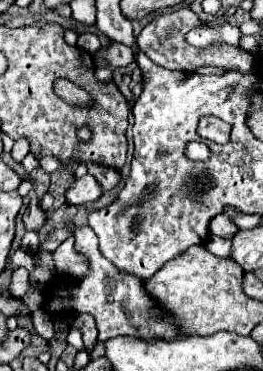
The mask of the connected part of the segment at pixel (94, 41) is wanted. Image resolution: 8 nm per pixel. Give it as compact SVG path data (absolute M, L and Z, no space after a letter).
M84 33L84 35L78 37L78 47L82 47L88 53L96 53L102 45L100 45L100 39L96 34Z

